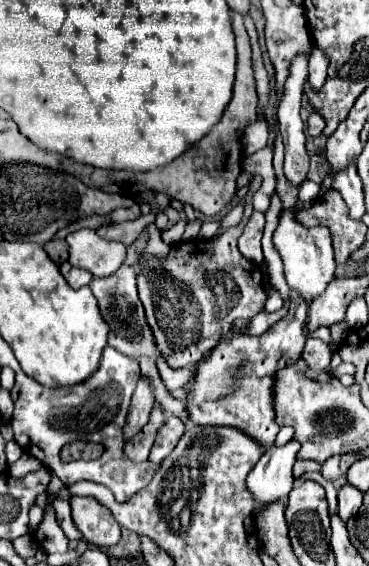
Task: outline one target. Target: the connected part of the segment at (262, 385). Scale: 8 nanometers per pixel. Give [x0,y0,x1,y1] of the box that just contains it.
[188,294,308,447]

